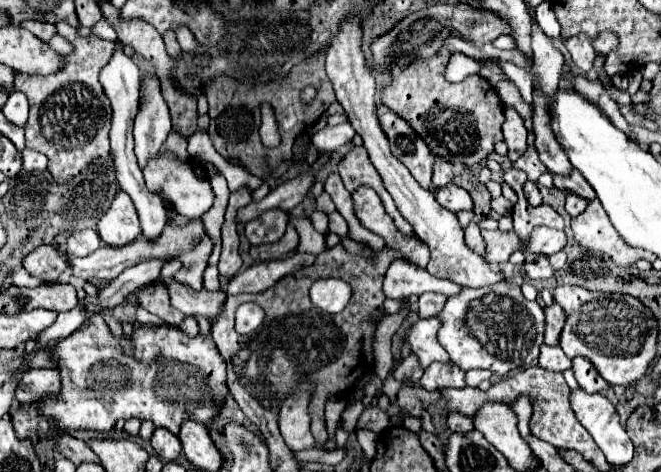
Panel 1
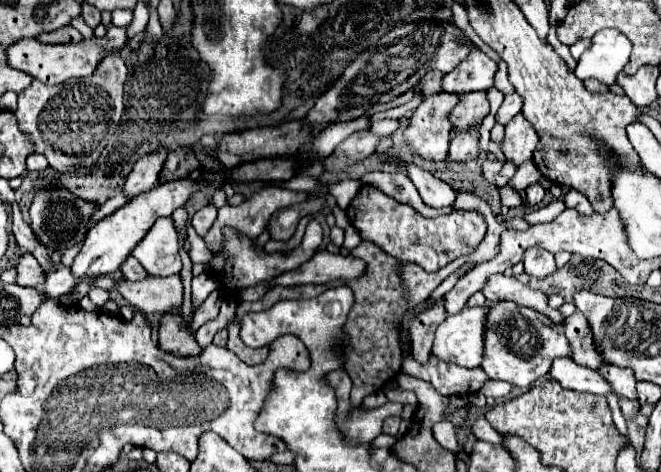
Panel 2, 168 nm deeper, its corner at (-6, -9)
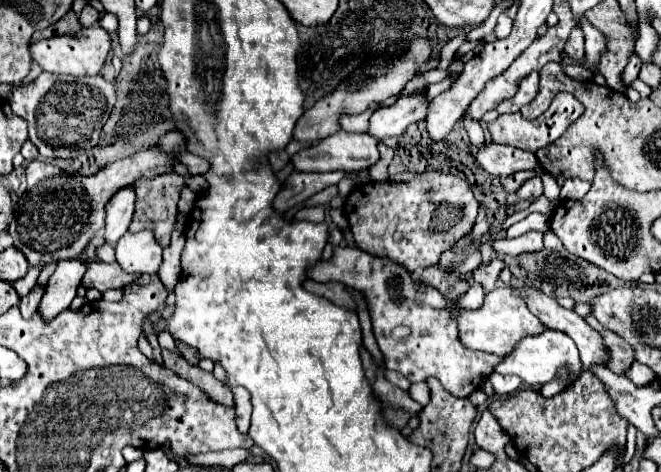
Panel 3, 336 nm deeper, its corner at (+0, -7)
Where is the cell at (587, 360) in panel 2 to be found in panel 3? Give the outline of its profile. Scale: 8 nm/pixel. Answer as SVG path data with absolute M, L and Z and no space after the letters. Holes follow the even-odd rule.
M591 314L585 316L585 322L593 330L597 330L603 336L603 340L605 340L605 348L609 352L607 368L611 372L615 372L615 374L623 374L625 368L629 368L629 364L633 364L633 350L629 348L629 344L625 344L625 340L621 340L615 332L609 332L609 330L601 328L601 324Z

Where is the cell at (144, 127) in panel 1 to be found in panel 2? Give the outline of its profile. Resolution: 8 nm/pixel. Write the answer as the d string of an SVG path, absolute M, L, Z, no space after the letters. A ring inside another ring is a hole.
M165 152L149 154L149 156L145 156L145 158L135 162L135 166L133 166L133 170L127 176L125 186L123 186L123 192L125 192L127 200L157 186L163 162L165 162Z

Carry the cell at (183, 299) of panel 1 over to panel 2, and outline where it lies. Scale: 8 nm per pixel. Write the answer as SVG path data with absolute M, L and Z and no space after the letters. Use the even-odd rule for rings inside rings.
M147 276L143 280L131 282L123 280L115 290L131 304L133 308L145 312L145 314L155 314L161 312L165 314L173 306L181 306L183 302L183 284L181 276Z

